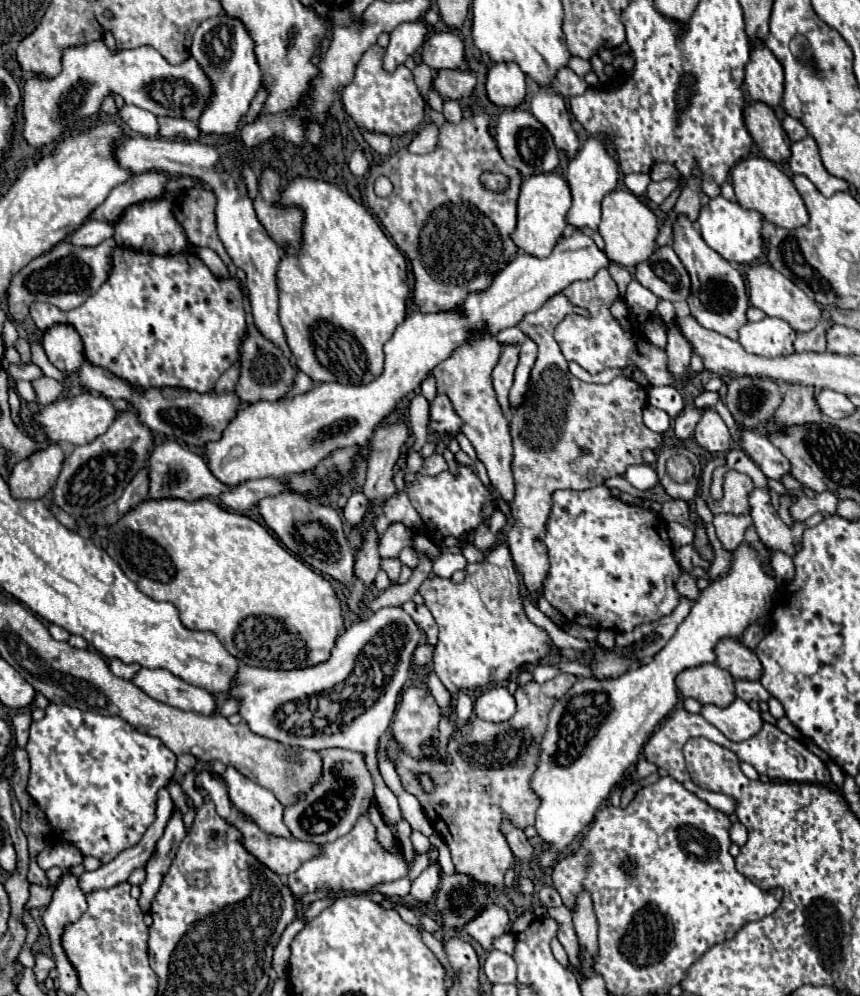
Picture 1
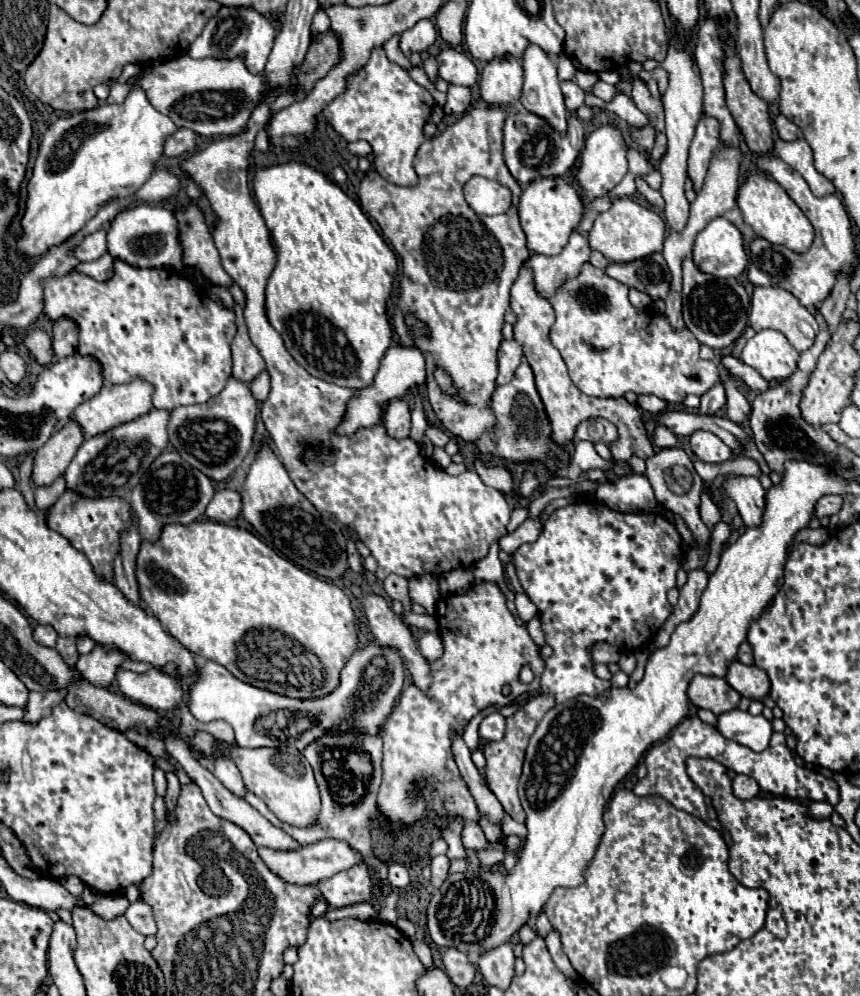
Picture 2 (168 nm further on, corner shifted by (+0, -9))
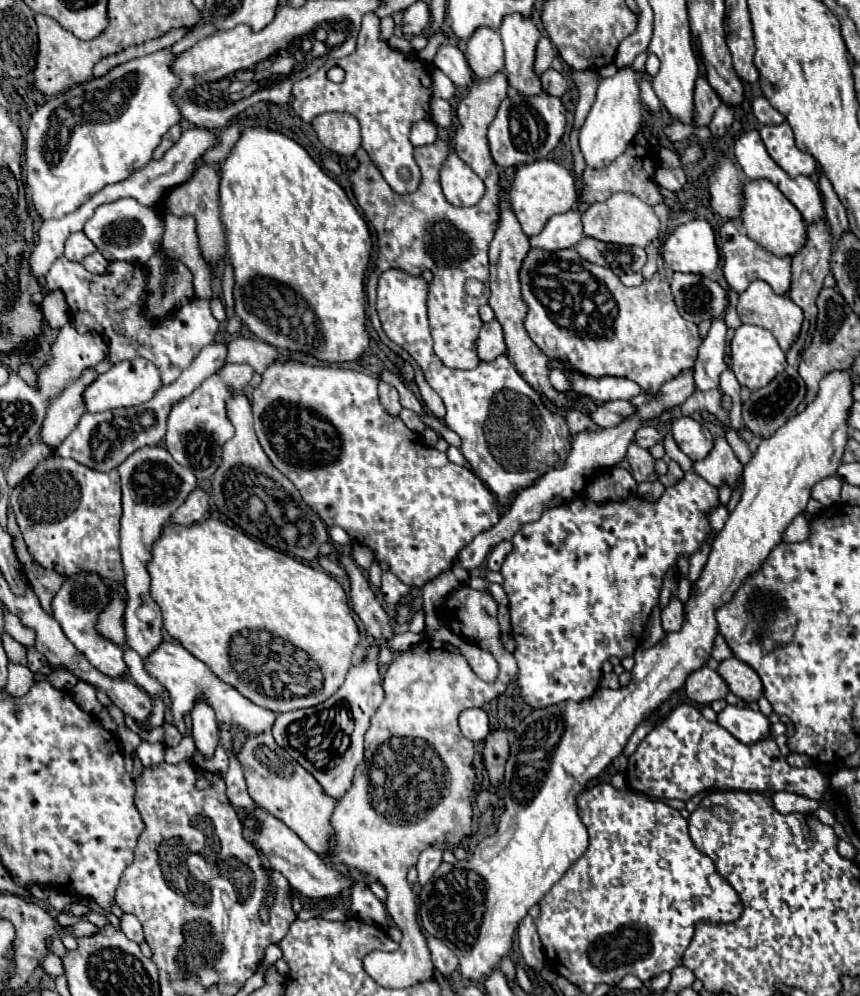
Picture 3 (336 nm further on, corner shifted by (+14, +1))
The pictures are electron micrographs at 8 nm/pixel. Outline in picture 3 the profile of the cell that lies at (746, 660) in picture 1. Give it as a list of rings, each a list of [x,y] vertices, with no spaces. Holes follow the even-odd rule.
[[[736,657],[720,661],[716,671],[728,683],[730,691],[734,695],[738,695],[740,699],[744,699],[746,703],[758,701],[758,697],[762,695],[762,681],[760,681],[758,673],[744,661],[738,661]]]

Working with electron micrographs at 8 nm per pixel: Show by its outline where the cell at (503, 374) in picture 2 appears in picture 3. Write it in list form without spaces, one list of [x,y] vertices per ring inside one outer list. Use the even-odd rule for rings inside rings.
[[[494,319],[490,323],[484,323],[480,337],[478,337],[478,357],[480,361],[494,361],[496,357],[506,353],[506,343],[504,343],[504,335],[502,335],[502,327],[500,323]]]

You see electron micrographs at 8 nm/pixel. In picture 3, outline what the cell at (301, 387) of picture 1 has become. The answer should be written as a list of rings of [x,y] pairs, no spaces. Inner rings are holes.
[[[274,361],[274,365],[270,365],[270,369],[266,369],[262,373],[262,383],[254,389],[254,427],[256,427],[256,435],[258,441],[264,449],[264,453],[270,457],[270,461],[274,463],[274,467],[284,473],[294,487],[300,491],[304,503],[308,507],[312,507],[322,521],[328,527],[340,525],[350,537],[354,537],[358,543],[370,547],[374,551],[376,561],[386,561],[390,565],[390,571],[404,581],[406,585],[412,587],[422,587],[426,581],[430,581],[432,577],[436,577],[438,573],[446,571],[456,555],[482,531],[494,527],[500,519],[498,515],[498,507],[496,507],[496,499],[492,495],[492,491],[480,481],[478,475],[474,475],[474,471],[454,465],[448,461],[446,453],[440,453],[438,449],[430,447],[430,449],[414,449],[420,445],[420,435],[410,431],[400,417],[388,415],[384,411],[384,407],[378,401],[378,381],[362,371],[352,371],[352,369],[342,369],[342,367],[320,367],[320,365],[304,365],[298,361]]]

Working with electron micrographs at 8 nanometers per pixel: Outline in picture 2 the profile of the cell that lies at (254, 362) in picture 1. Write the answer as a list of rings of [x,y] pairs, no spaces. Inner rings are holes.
[[[266,371],[260,373],[260,375],[250,383],[250,387],[252,387],[252,395],[256,397],[258,403],[266,401],[266,397],[268,397],[268,393],[270,393],[270,375],[268,375]]]

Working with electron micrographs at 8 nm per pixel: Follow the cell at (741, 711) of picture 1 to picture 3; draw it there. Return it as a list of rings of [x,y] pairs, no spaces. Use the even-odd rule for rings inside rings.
[[[726,705],[716,719],[726,731],[730,731],[738,741],[752,745],[770,733],[770,721],[760,711],[750,707]]]

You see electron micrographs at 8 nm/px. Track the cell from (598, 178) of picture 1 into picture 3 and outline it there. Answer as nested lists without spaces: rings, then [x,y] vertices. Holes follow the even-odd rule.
[[[624,67],[624,69],[618,69],[618,73],[614,77],[600,81],[596,101],[594,101],[584,125],[578,131],[580,151],[582,151],[588,167],[592,167],[592,169],[608,167],[616,157],[620,157],[626,151],[626,147],[632,143],[634,133],[640,131],[642,111],[640,111],[638,77],[650,79],[646,73],[636,73],[628,67]]]

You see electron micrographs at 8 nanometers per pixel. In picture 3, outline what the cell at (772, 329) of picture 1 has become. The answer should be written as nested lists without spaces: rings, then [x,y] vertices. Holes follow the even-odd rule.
[[[740,325],[734,331],[730,351],[732,351],[730,369],[738,377],[740,385],[748,387],[750,391],[768,385],[786,367],[786,353],[780,349],[778,341],[774,339],[774,335],[768,329],[758,327],[758,325]]]

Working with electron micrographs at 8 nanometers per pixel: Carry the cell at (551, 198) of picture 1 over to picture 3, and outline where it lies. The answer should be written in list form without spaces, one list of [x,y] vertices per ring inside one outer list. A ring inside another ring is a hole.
[[[542,159],[542,161],[534,161],[530,165],[520,165],[516,169],[512,187],[508,189],[508,201],[510,201],[514,215],[518,217],[520,225],[522,225],[522,231],[528,237],[534,237],[534,235],[542,233],[546,221],[552,215],[566,213],[576,205],[574,177],[566,167],[562,167],[560,163],[556,163],[552,159]]]

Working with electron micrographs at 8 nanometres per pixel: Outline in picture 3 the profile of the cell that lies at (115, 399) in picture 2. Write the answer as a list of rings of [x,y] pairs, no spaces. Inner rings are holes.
[[[138,357],[132,361],[122,361],[116,363],[114,367],[110,367],[110,371],[106,371],[104,375],[98,375],[82,393],[84,403],[86,403],[86,411],[88,413],[102,413],[102,411],[110,411],[110,409],[118,409],[118,407],[136,407],[142,405],[146,401],[152,399],[152,395],[160,389],[160,373],[158,369]]]

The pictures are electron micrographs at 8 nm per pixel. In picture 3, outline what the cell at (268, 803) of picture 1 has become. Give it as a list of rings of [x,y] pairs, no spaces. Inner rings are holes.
[[[198,701],[196,707],[192,709],[192,737],[194,737],[194,743],[196,743],[196,749],[206,757],[210,759],[218,747],[218,721],[214,717],[214,711],[212,707],[208,707],[206,703]]]

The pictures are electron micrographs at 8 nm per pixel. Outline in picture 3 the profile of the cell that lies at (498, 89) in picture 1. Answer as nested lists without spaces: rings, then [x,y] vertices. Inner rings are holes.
[[[480,27],[468,41],[466,59],[478,79],[490,79],[504,69],[500,33],[488,27]]]

